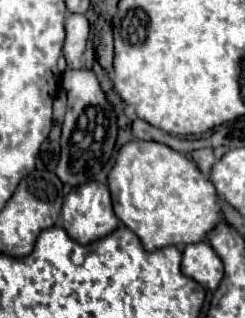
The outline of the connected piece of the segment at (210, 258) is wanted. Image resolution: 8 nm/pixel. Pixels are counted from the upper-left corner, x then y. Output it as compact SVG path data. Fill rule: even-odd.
M208 242L188 244L182 254L182 274L214 292L224 276L224 266Z

